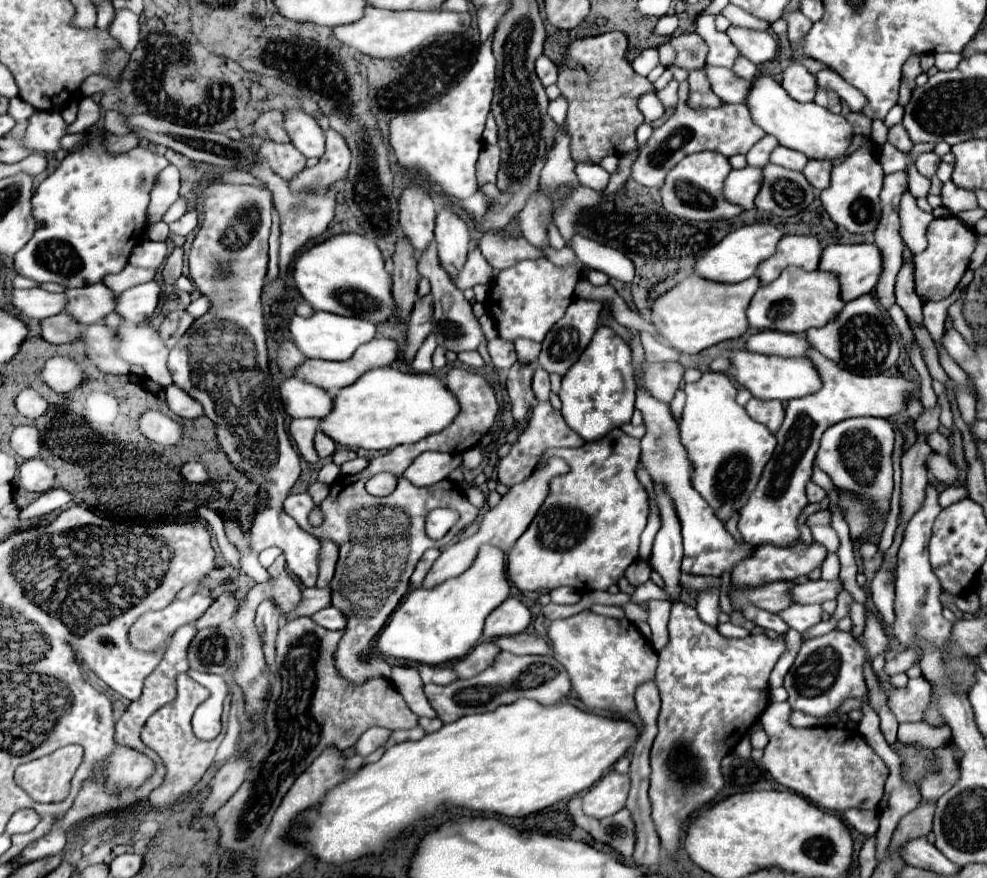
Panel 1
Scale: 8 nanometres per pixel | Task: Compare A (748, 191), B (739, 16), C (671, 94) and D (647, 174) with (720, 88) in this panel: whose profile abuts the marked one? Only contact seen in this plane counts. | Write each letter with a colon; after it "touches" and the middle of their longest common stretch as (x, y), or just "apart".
A: apart
B: apart
C: apart
D: touches (733, 103)

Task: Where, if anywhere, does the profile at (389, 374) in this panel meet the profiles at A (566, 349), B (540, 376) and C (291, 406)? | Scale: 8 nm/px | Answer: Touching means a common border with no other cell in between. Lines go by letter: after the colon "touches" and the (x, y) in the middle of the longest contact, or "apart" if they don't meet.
A: apart
B: apart
C: touches (331, 410)

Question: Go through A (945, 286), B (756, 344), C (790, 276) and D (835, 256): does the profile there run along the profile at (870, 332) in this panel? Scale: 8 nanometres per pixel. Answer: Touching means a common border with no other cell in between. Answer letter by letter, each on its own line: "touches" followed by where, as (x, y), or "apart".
A: apart
B: touches (806, 341)
C: touches (827, 322)
D: touches (859, 296)

